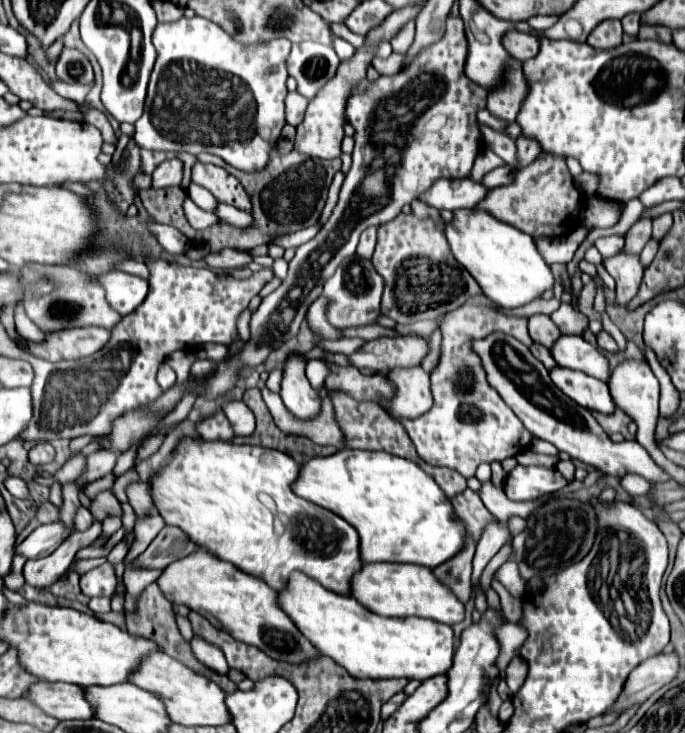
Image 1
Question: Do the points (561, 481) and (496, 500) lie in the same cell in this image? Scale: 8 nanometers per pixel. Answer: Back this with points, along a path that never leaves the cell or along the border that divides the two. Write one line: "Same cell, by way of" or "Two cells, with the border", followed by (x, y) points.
Two cells, with the border (503, 488), (504, 493), (508, 496), (508, 499), (510, 499), (510, 501), (535, 501), (539, 498), (549, 496)

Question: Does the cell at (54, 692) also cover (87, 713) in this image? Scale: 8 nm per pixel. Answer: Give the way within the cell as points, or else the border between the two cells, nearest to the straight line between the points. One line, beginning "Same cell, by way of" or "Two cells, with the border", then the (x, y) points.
Same cell, by way of (70, 699)

